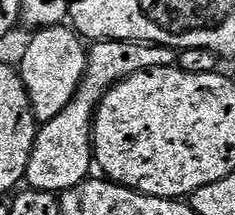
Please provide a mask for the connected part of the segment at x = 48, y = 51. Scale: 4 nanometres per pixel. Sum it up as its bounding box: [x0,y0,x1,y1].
[18,24,88,124]

